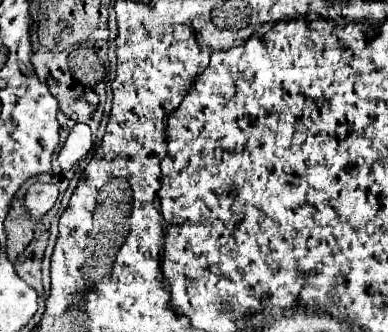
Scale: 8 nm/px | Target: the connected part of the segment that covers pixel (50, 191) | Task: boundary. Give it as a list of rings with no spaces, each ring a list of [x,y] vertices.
[[[36,182],[30,186],[28,194],[26,194],[26,208],[30,210],[32,218],[34,220],[40,220],[56,202],[58,198],[58,188],[54,184],[42,184],[42,182]]]

